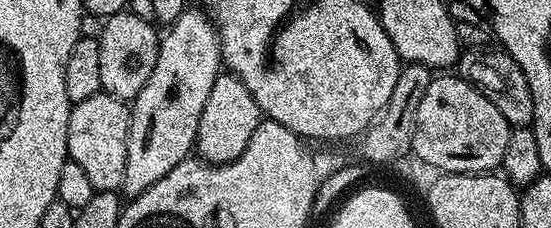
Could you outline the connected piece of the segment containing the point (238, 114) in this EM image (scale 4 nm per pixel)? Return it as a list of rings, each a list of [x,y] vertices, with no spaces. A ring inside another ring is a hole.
[[[229,72],[219,73],[216,84],[212,84],[212,92],[208,92],[204,112],[200,112],[200,124],[196,128],[194,141],[197,157],[215,164],[231,162],[240,156],[240,152],[244,152],[244,148],[248,148],[252,132],[256,132],[263,120],[264,115],[252,92],[244,88],[244,80]]]

